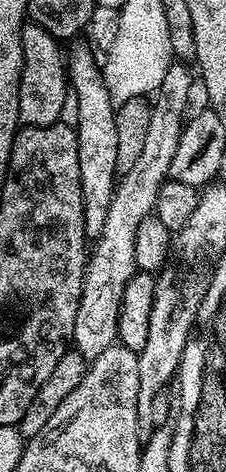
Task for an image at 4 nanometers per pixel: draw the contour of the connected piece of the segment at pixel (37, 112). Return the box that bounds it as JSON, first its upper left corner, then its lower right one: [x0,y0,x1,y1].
[19,22,71,126]

